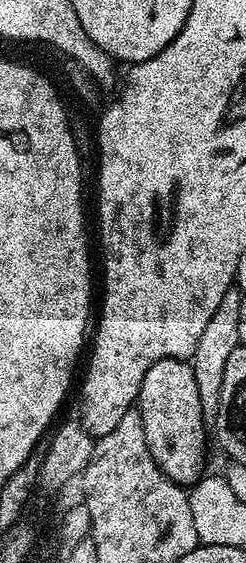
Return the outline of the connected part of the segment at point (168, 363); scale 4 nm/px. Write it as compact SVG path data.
M184 359L156 361L156 365L152 365L148 373L144 373L136 409L144 421L148 449L156 465L174 483L193 484L203 474L202 458L206 455L206 431L208 435L208 423L202 413L200 389L196 389L193 366Z

